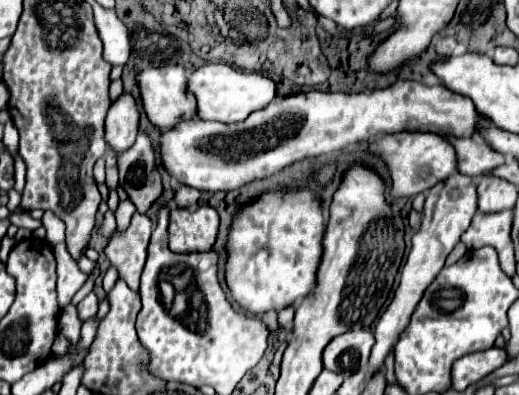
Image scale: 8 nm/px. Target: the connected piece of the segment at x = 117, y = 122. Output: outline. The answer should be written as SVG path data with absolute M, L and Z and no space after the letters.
M121 93L117 101L111 103L105 119L107 145L117 153L125 151L135 143L139 129L139 109L131 93Z

